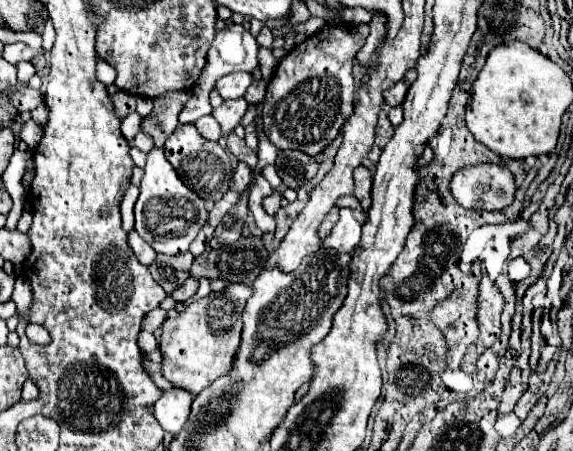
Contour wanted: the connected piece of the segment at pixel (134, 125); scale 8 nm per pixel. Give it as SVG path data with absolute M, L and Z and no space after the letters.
M130 113L128 117L122 119L120 131L122 131L122 135L128 139L128 143L132 143L134 137L136 137L136 133L140 131L140 121L142 121L142 117L140 117L138 113Z

